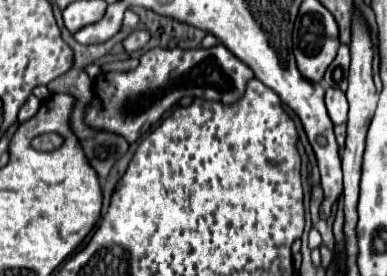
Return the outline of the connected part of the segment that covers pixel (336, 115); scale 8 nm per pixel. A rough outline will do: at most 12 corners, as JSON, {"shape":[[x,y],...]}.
{"shape":[[326,89],[326,107],[334,125],[346,121],[348,101],[342,89]]}

